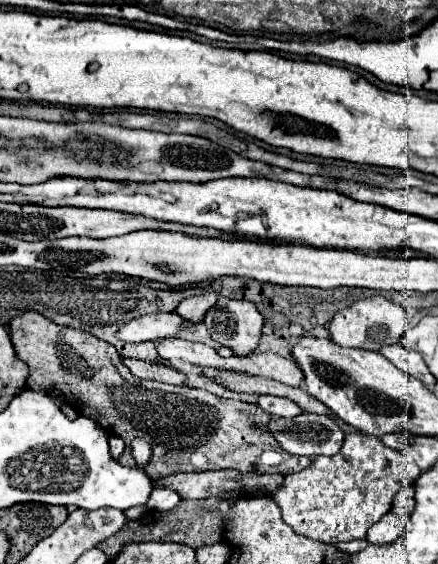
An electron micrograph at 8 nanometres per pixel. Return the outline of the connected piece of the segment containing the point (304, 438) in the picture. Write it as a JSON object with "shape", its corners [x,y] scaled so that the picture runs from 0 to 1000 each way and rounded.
{"shape":[[[687,732],[669,743],[619,743],[619,771],[664,807],[765,807],[783,785],[779,757],[747,736]]]}

